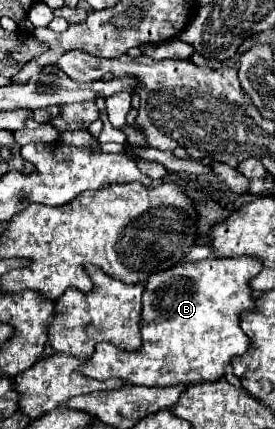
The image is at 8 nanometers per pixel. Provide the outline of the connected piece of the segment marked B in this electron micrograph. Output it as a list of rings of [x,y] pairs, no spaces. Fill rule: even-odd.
[[[231,257],[231,259],[203,259],[197,263],[179,263],[167,271],[159,271],[147,279],[143,293],[141,311],[141,339],[143,345],[137,351],[122,351],[107,342],[97,343],[95,353],[85,359],[79,367],[81,375],[91,379],[121,379],[127,385],[139,387],[173,387],[173,385],[195,385],[205,381],[215,381],[223,377],[223,369],[229,365],[231,357],[243,355],[249,347],[249,339],[239,327],[241,311],[249,311],[255,303],[249,281],[259,273],[259,259]]]

